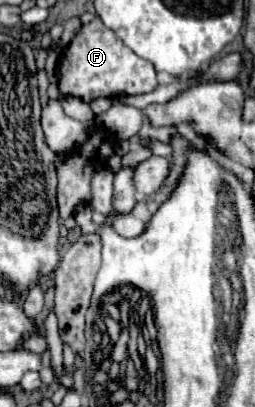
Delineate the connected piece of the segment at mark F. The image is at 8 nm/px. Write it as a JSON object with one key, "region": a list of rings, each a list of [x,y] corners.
{"region":[[[98,16],[80,28],[60,58],[60,92],[82,98],[84,102],[92,102],[100,96],[114,98],[124,92],[152,92],[156,84],[154,66],[124,46],[124,42],[106,28]]]}

